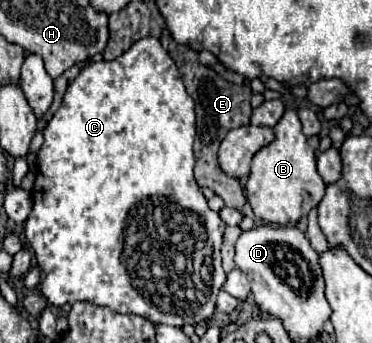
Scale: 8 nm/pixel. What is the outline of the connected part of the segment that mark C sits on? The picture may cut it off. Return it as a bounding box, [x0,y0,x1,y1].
[25,38,225,326]

